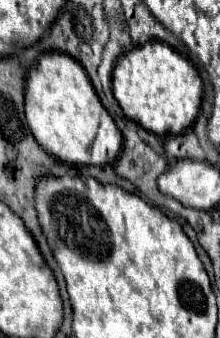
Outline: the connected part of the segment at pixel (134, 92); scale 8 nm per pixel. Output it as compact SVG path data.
M147 42L125 52L113 70L113 94L131 120L157 136L185 132L197 118L203 98L203 82L197 68L163 42Z

